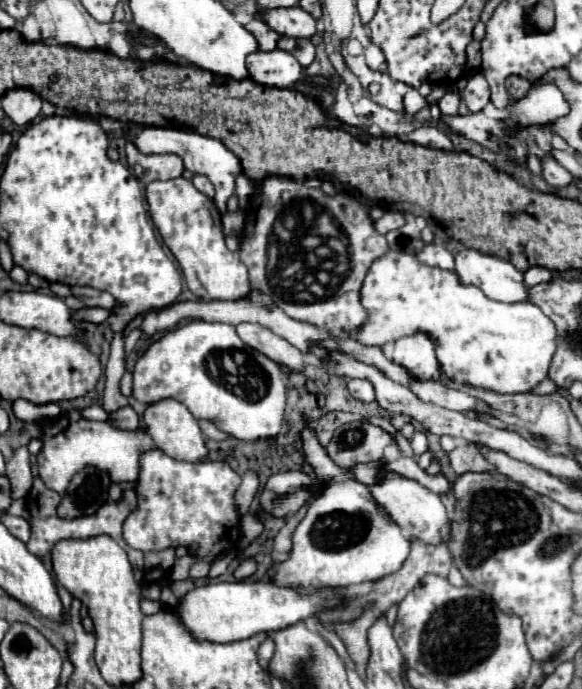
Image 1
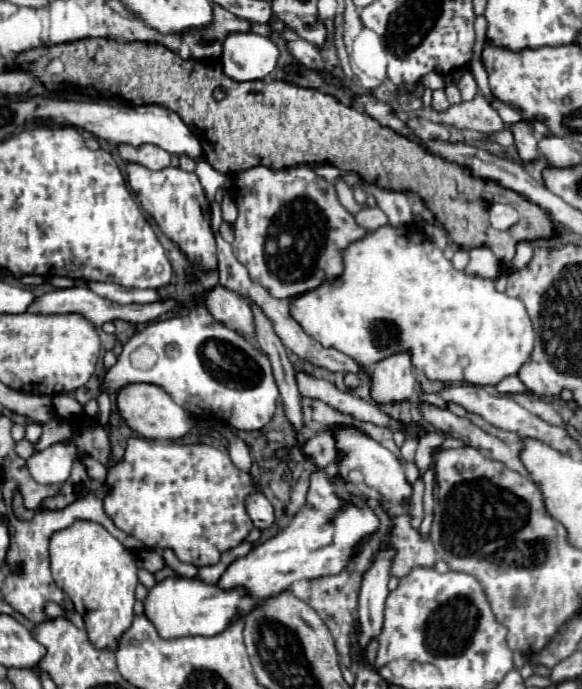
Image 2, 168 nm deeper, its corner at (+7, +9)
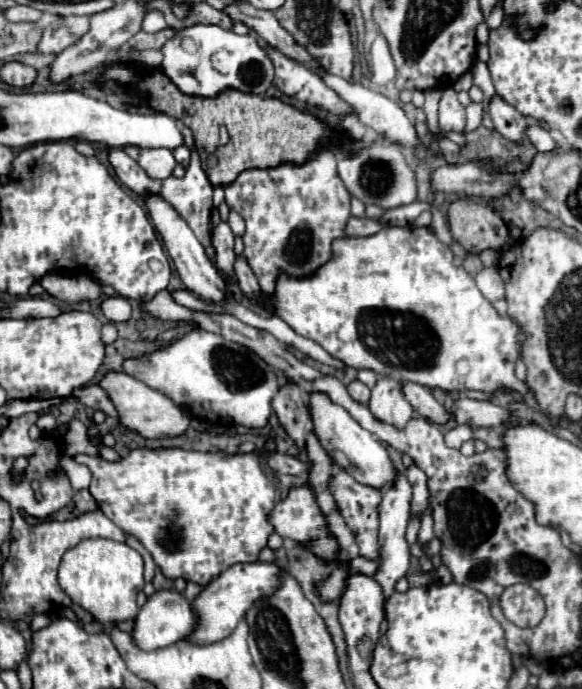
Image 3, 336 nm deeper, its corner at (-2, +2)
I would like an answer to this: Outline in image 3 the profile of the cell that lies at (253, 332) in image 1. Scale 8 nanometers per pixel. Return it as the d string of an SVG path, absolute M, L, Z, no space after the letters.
M144 195L144 201L148 205L148 213L156 225L156 231L162 235L164 245L176 265L176 271L180 275L180 279L184 281L184 285L196 293L202 299L208 299L212 303L224 303L230 297L230 291L226 287L224 277L218 273L218 269L212 265L212 261L206 257L204 247L200 245L200 241L194 237L194 233L190 231L190 227L182 221L182 217L174 211L172 205L168 205L162 197L158 195Z

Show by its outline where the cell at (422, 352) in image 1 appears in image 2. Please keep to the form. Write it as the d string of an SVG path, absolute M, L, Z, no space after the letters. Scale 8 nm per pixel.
M397 354L397 356L389 356L381 362L377 362L373 366L373 374L371 374L371 398L377 404L395 404L395 402L415 402L417 400L417 392L415 392L415 374L413 374L413 364L409 354Z

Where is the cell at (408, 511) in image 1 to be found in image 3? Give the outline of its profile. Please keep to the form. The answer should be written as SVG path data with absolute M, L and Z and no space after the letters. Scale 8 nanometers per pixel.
M312 393L310 403L312 403L310 415L312 415L312 423L314 423L314 433L332 459L334 459L336 453L342 453L342 457L350 463L346 467L346 471L362 485L368 485L368 487L374 487L374 489L384 489L384 487L392 487L396 483L394 461L390 459L386 447L380 441L376 441L370 435L370 431L362 429L346 413L346 409L342 409L340 405L334 405L324 393Z

